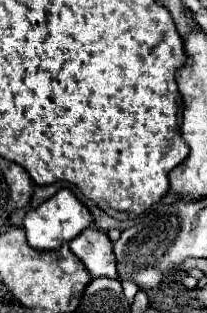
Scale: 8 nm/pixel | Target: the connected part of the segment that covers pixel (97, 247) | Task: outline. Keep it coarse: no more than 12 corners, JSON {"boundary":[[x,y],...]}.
{"boundary":[[87,228],[69,248],[93,278],[117,278],[113,242]]}

